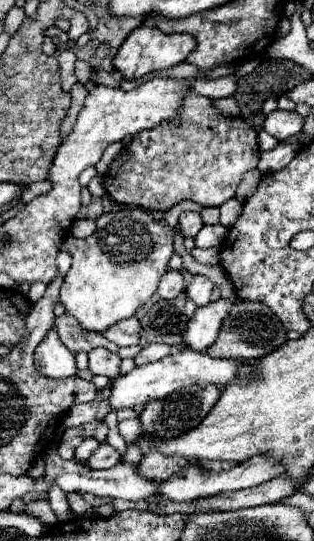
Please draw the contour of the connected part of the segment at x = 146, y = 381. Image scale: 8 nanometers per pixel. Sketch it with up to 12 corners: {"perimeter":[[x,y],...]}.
{"perimeter":[[172,353],[118,377],[110,411],[164,399],[188,385],[218,387],[244,361]]}

